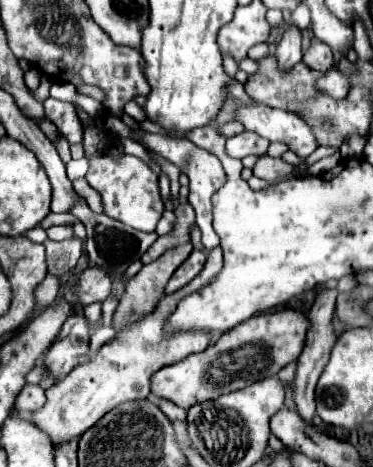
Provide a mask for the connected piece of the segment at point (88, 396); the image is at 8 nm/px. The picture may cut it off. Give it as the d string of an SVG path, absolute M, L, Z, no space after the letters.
M217 246L217 248L213 248L213 250L209 252L207 262L205 262L205 268L201 270L201 276L197 276L197 280L189 282L189 284L187 284L185 288L181 288L179 292L167 294L167 296L159 302L159 306L157 306L157 310L153 312L153 316L149 314L147 318L139 320L137 324L131 324L125 332L121 332L119 338L107 342L107 344L99 350L99 354L95 354L89 362L79 364L77 368L73 368L73 372L69 372L69 376L65 376L61 382L57 382L53 388L47 390L47 402L45 402L45 406L39 408L37 412L33 412L33 416L31 416L29 420L33 420L33 424L37 424L37 426L49 436L51 444L57 448L57 444L65 444L65 442L69 442L69 440L73 440L73 438L83 436L97 420L101 420L101 416L105 416L105 414L107 414L109 410L113 410L115 406L119 406L119 404L123 404L123 402L127 402L127 400L143 400L143 398L147 398L149 392L151 392L151 390L149 390L149 388L151 388L151 386L149 386L149 384L151 384L151 382L149 382L149 376L151 376L151 374L155 374L155 372L161 370L163 366L169 366L169 364L175 364L175 362L183 360L185 356L189 356L189 354L193 354L193 352L201 352L201 350L207 348L207 344L209 344L209 340L211 340L211 334L205 334L205 332L201 332L201 334L187 334L187 332L181 332L181 334L171 336L171 338L165 340L165 338L161 338L161 332L163 332L163 326L165 326L169 314L173 312L175 304L177 304L183 296L187 296L187 294L191 294L191 292L203 288L205 284L209 284L209 282L219 274L221 268L223 268L223 254L221 254L221 246Z

